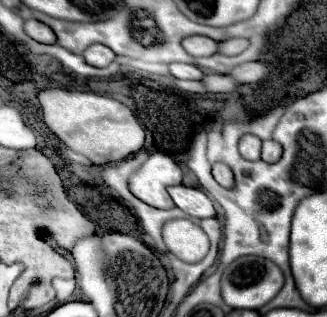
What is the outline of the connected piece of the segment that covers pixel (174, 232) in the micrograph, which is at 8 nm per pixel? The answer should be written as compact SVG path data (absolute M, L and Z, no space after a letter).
M190 219L168 221L162 229L162 235L170 253L186 263L198 263L208 255L210 239L202 227Z

